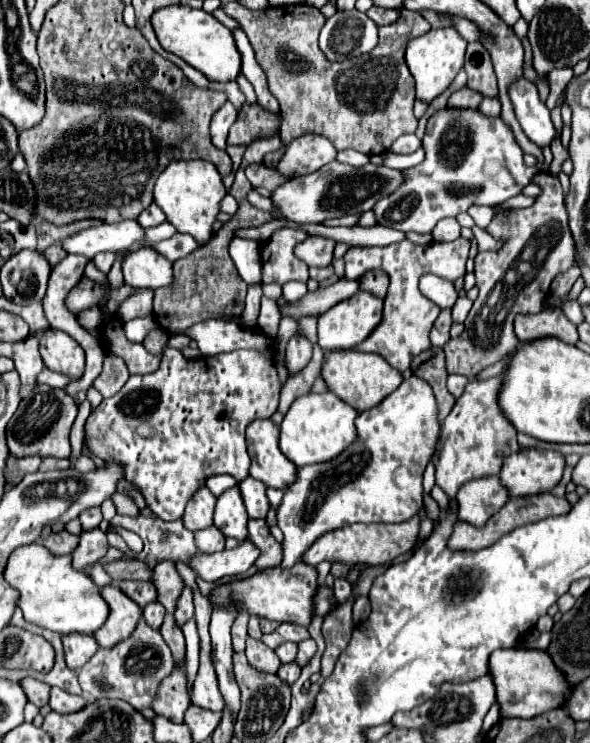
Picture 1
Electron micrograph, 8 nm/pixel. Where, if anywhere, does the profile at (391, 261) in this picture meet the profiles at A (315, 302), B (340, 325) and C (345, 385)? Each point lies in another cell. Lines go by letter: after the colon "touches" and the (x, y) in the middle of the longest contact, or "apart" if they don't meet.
A: touches (351, 278)
B: touches (374, 327)
C: touches (379, 355)

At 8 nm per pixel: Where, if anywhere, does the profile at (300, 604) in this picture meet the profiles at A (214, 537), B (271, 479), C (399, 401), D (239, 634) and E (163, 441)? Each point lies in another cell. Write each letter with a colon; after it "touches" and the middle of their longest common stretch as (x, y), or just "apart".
A: apart
B: apart
C: touches (288, 567)
D: touches (245, 611)
E: apart

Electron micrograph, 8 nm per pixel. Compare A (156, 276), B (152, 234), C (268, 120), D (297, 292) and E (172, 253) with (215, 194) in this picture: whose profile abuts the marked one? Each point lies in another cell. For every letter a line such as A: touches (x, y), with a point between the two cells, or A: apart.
A: apart
B: touches (172, 225)
C: apart
D: apart
E: touches (190, 235)

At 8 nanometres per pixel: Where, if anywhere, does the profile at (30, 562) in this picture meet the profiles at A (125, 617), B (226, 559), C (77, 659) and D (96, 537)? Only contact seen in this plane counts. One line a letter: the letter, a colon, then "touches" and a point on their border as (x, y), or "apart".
A: touches (108, 608)
B: apart
C: touches (79, 633)
D: touches (74, 567)

